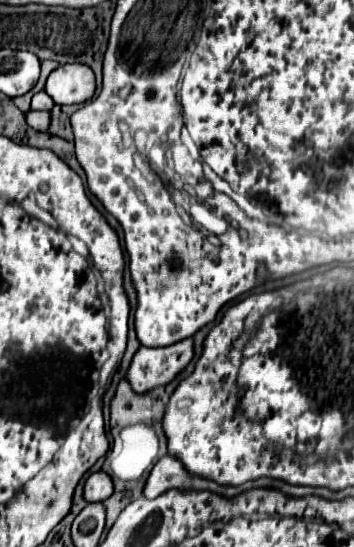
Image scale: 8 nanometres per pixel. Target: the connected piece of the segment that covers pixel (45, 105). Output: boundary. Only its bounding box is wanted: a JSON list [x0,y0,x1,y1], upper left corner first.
[31,91,53,111]

